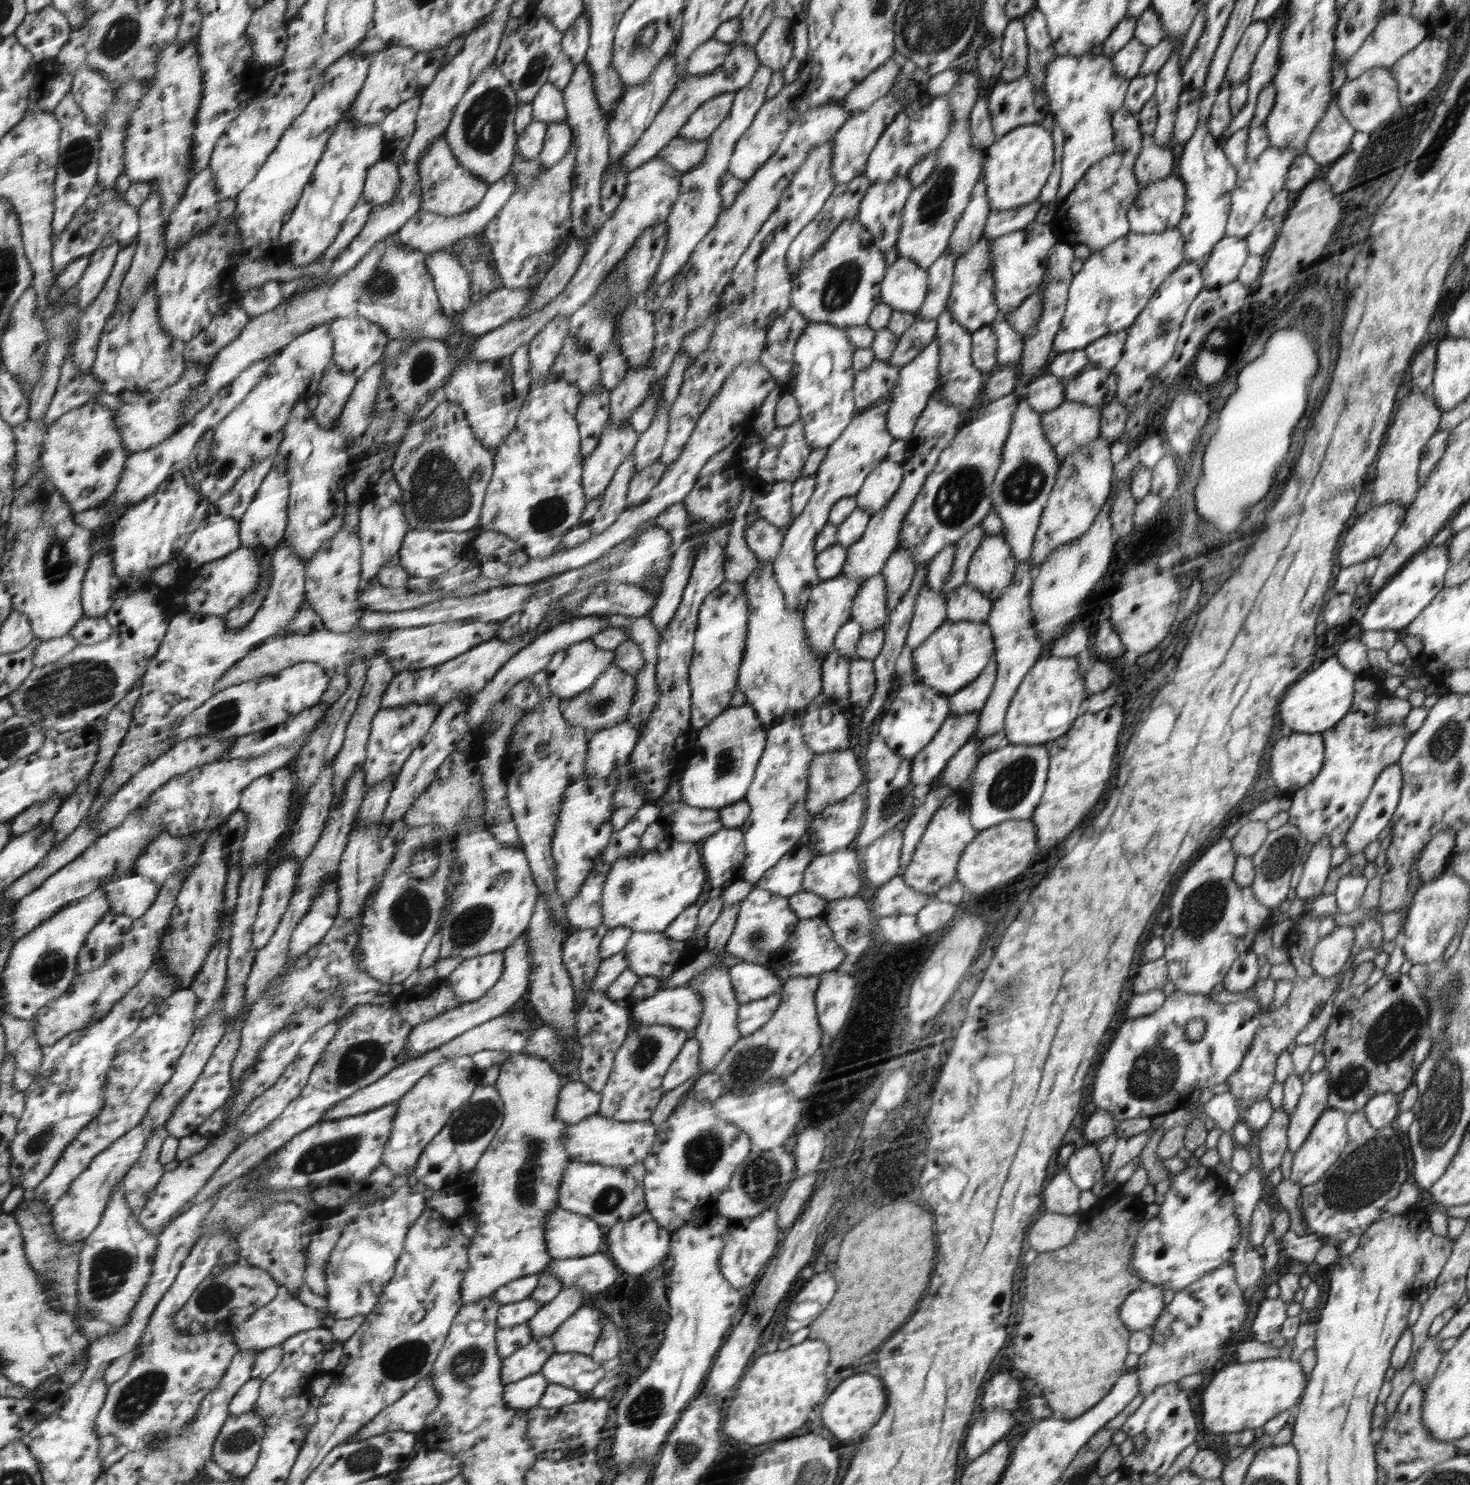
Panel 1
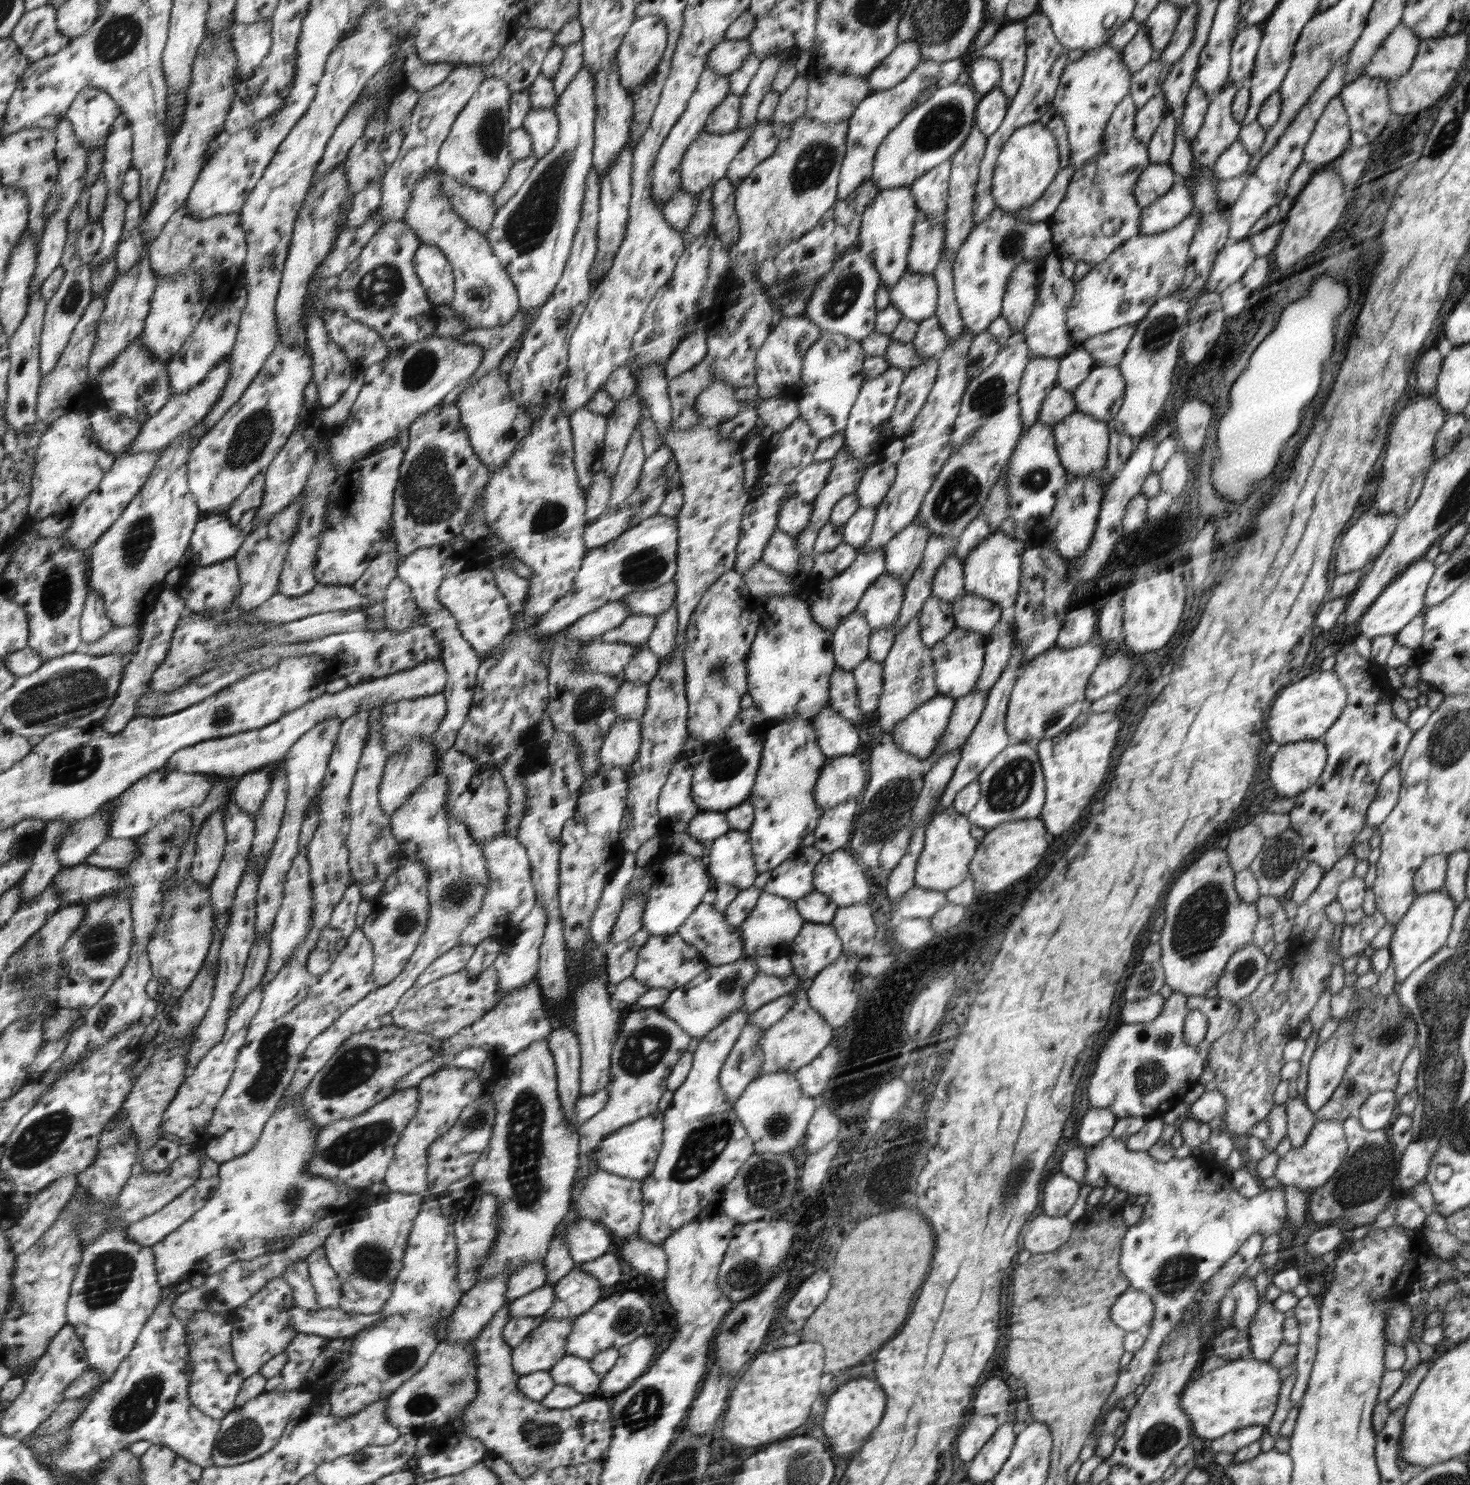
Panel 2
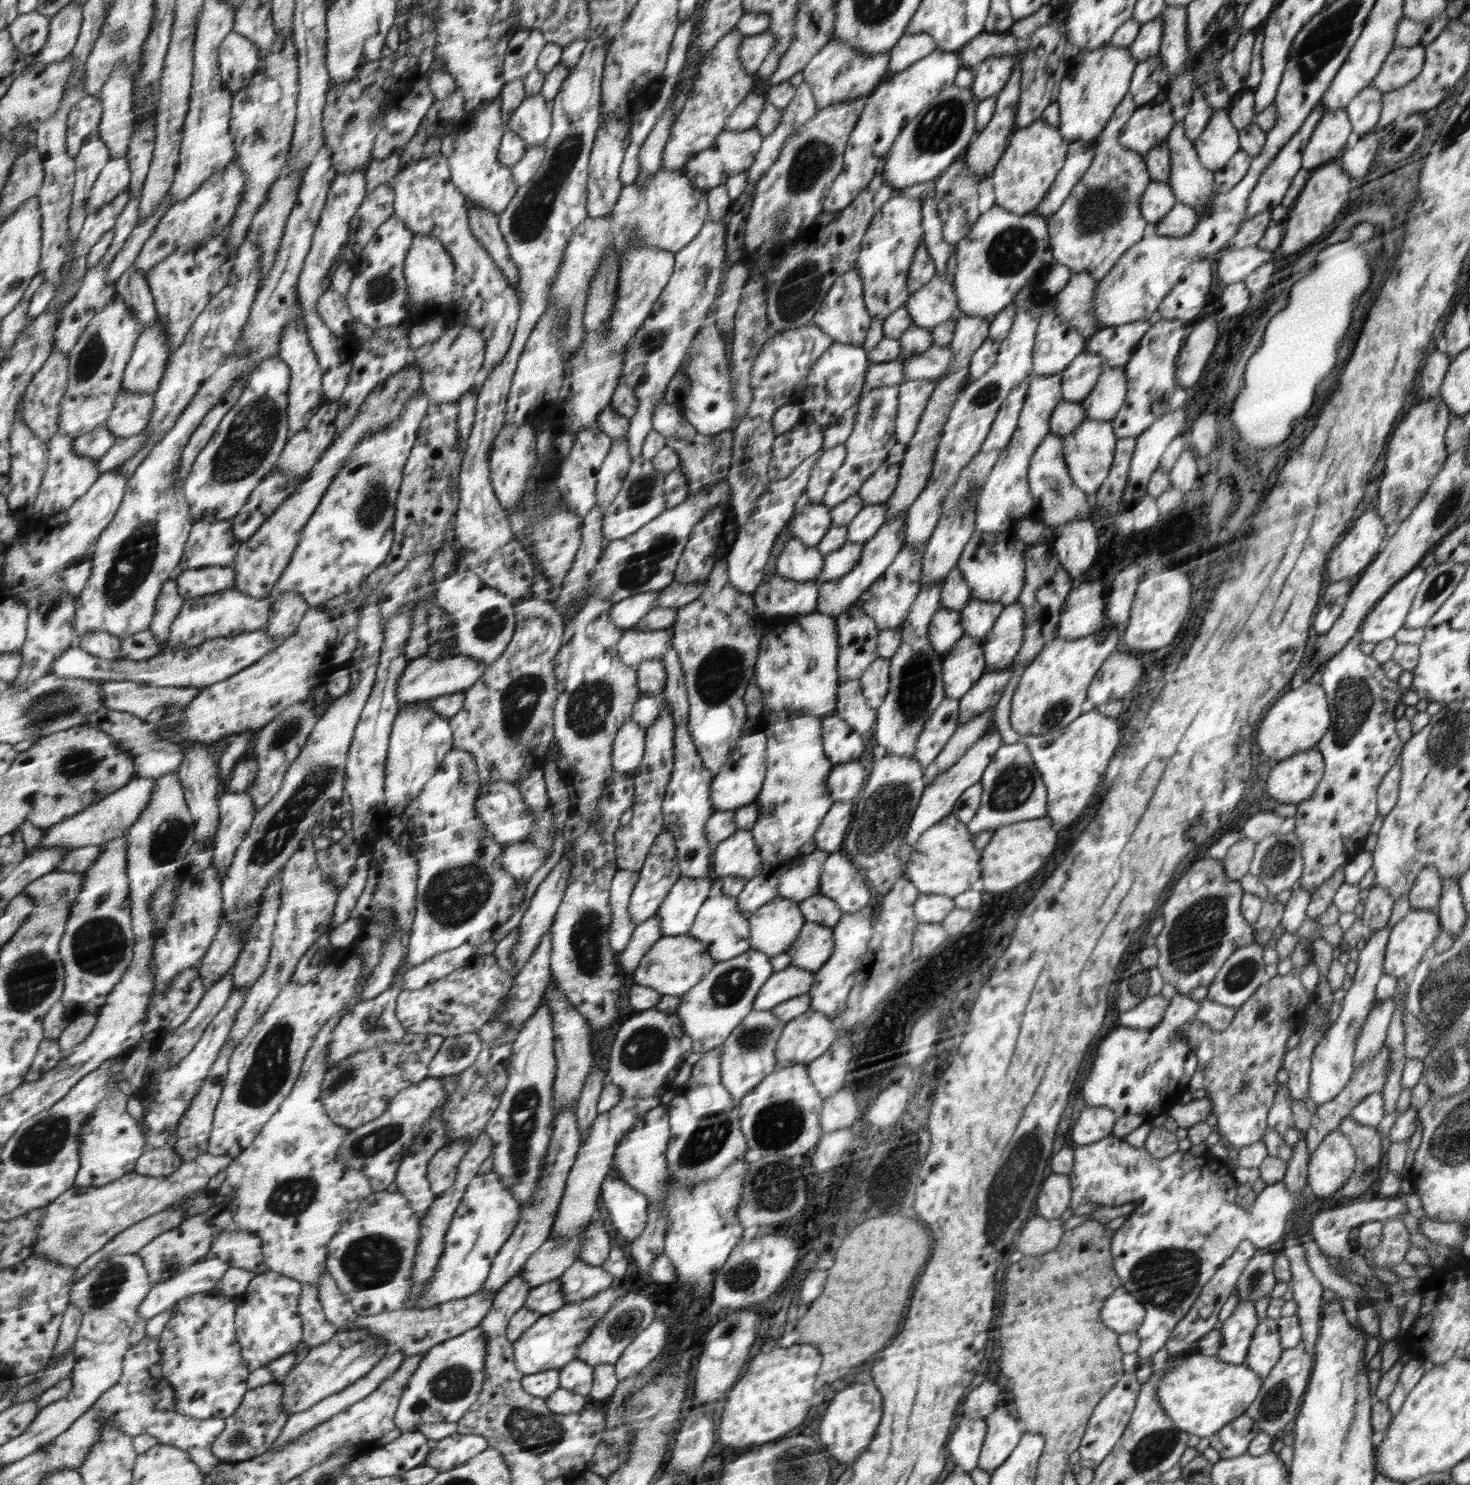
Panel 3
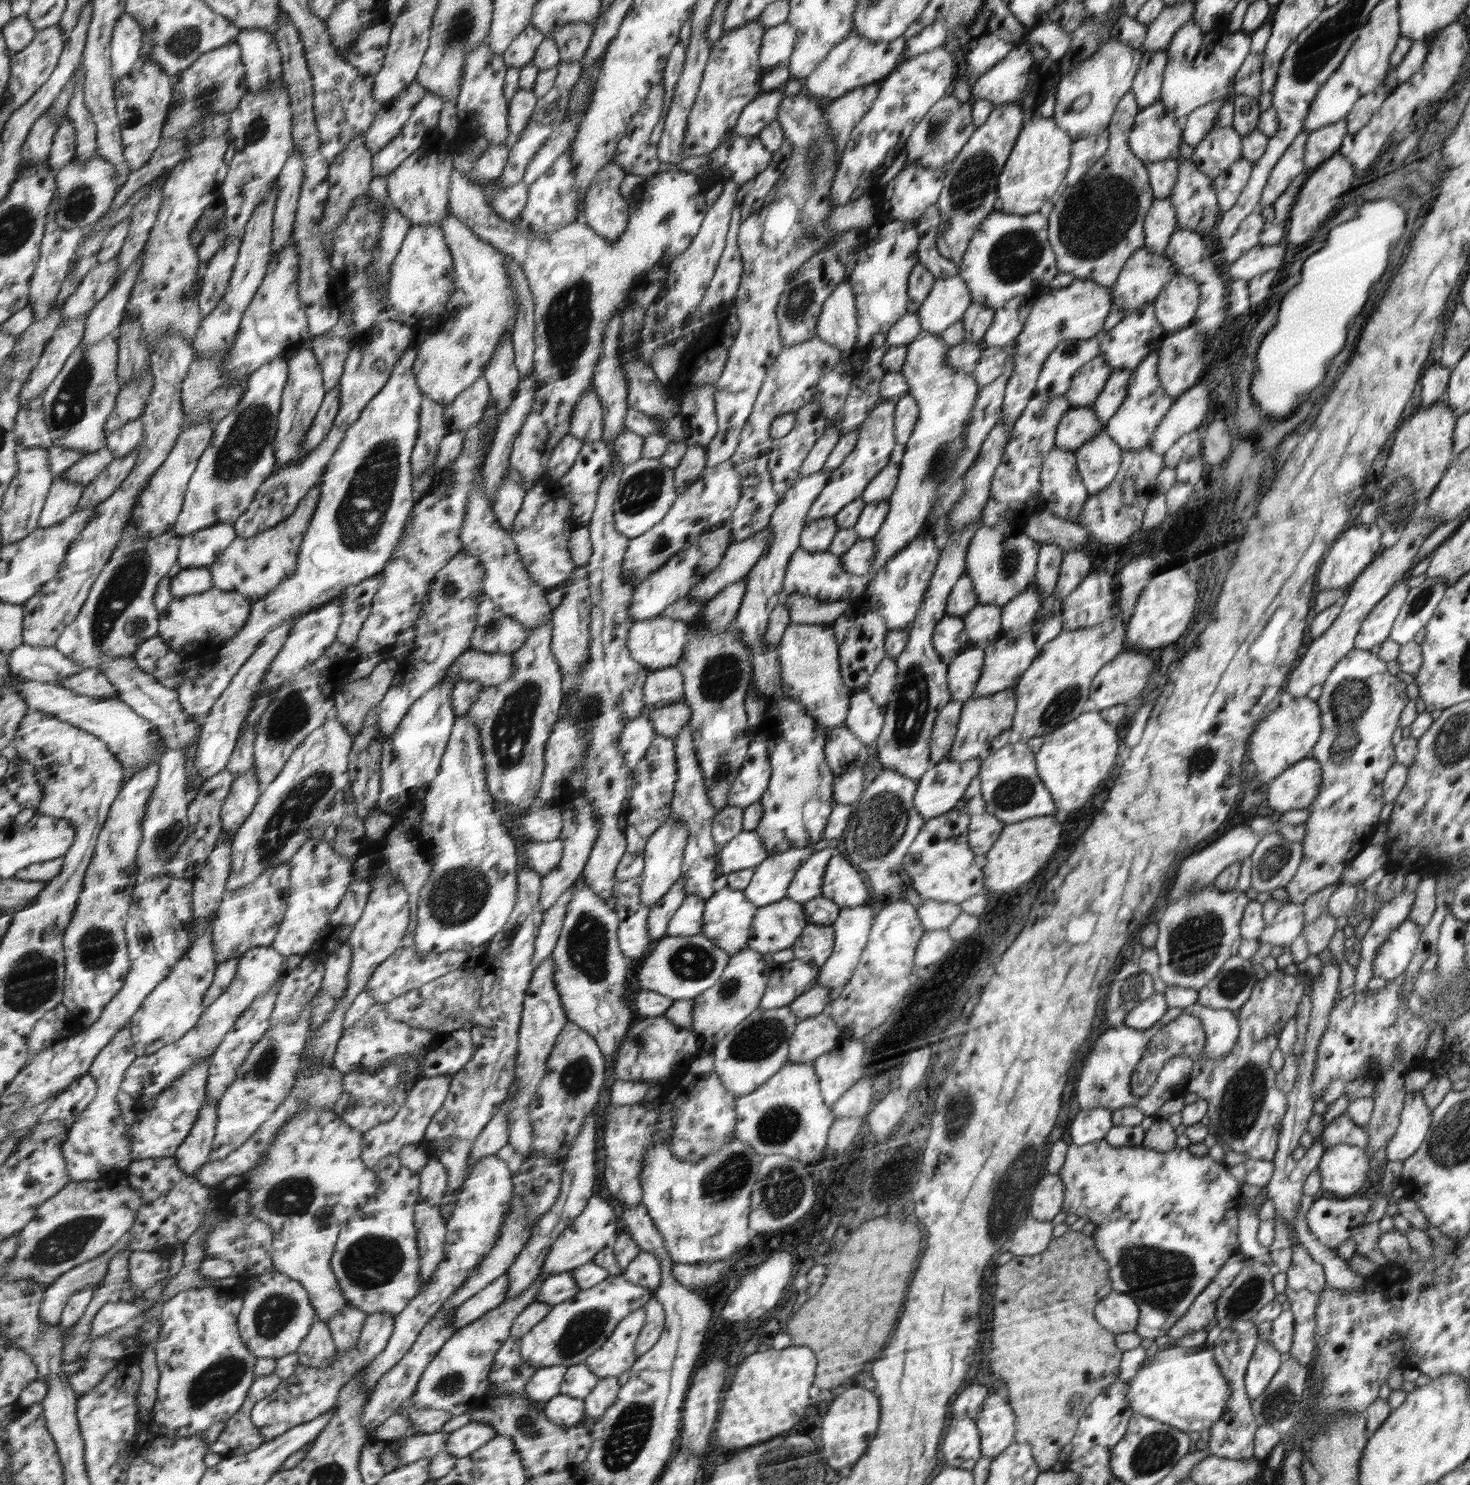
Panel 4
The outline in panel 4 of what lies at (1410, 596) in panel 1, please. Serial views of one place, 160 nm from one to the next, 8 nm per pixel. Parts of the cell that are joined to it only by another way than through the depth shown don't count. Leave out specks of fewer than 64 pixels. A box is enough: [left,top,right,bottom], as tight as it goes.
[1354,578,1409,650]

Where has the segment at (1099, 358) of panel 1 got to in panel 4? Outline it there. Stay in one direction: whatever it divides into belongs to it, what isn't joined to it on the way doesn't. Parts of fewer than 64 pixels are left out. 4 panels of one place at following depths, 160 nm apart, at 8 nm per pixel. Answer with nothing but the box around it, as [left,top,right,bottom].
[1101,303,1166,370]

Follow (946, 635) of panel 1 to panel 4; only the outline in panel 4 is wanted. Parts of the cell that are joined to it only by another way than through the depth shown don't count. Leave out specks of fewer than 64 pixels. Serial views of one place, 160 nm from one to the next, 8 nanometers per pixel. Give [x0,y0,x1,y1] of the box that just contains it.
[947,645,985,704]

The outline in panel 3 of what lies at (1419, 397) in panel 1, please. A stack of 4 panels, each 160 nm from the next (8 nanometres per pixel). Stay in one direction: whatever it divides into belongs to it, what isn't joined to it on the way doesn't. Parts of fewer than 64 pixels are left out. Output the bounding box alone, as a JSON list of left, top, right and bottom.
[1378,397,1453,549]

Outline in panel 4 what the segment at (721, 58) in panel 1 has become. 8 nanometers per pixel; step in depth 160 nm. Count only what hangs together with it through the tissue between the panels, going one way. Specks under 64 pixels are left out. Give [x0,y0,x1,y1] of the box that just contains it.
[760,21,797,69]

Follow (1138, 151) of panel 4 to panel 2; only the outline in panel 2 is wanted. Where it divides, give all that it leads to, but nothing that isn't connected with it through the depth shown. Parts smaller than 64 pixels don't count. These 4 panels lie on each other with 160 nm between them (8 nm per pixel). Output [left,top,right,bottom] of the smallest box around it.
[1133,91,1167,144]

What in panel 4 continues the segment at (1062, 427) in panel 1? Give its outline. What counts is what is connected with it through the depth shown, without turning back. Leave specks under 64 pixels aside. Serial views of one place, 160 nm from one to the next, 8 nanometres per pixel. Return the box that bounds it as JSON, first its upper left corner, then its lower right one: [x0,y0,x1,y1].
[1074,430,1123,496]

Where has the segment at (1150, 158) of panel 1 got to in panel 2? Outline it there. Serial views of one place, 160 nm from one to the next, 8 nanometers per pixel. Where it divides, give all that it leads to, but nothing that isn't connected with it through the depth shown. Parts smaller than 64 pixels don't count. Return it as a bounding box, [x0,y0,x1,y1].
[1134,163,1174,207]

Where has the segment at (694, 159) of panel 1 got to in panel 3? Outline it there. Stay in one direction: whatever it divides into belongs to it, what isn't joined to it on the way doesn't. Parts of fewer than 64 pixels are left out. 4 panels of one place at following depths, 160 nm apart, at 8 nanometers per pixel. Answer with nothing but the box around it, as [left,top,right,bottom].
[685,126,763,191]

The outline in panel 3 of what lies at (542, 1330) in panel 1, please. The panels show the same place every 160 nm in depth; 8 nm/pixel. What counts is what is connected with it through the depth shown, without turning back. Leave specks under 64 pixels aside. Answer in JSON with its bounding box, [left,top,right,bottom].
[562,1260,616,1304]

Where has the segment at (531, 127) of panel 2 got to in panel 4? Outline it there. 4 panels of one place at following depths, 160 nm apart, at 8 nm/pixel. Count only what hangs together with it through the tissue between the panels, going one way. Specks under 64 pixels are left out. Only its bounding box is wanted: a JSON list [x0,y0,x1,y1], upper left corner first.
[508,89,538,145]

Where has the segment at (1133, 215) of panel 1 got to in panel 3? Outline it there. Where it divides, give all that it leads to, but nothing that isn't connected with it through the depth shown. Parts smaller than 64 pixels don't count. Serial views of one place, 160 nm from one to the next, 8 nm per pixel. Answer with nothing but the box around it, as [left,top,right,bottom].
[1150,201,1197,238]

